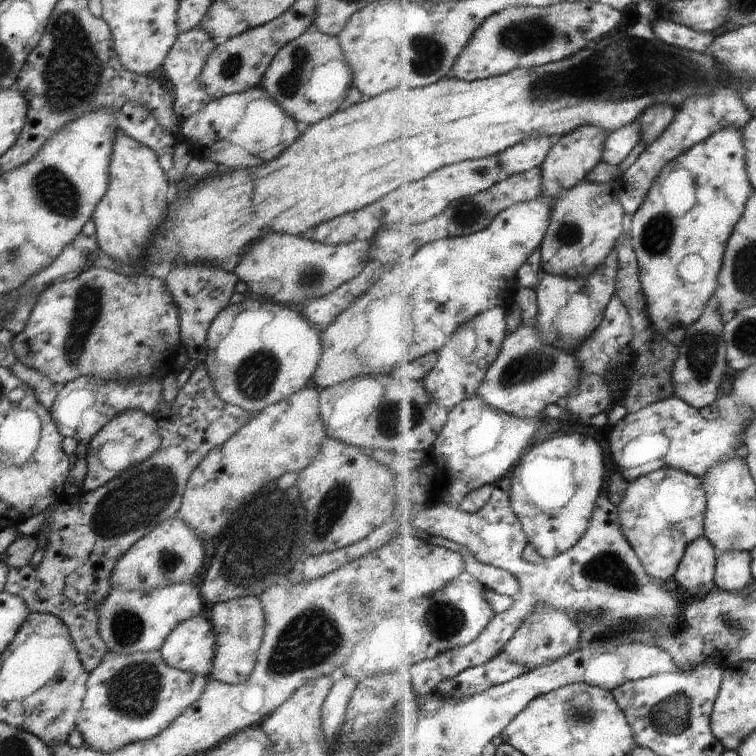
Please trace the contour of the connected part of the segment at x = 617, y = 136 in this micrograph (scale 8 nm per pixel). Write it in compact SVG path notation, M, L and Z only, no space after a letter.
M641 123L613 131L605 144L604 161L613 165L622 164L639 142L641 142Z

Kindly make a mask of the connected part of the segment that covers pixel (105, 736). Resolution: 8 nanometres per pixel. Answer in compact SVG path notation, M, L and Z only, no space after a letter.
M160 651L131 655L117 655L108 652L102 662L89 673L86 694L82 708L76 715L76 726L86 747L101 753L118 751L126 745L150 740L168 728L178 716L190 708L205 689L207 678L202 675L182 672L164 662Z

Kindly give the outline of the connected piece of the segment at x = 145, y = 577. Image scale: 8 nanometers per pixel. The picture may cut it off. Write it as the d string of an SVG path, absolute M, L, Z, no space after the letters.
M174 517L154 527L117 560L110 575L110 584L114 589L126 591L150 591L179 585L186 576L196 575L196 570L204 564L207 546L189 526Z

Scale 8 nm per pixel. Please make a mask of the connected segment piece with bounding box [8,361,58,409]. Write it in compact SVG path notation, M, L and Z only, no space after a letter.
M16 361L8 367L26 386L33 390L33 396L44 408L49 409L58 396L58 386L48 377L24 363Z

